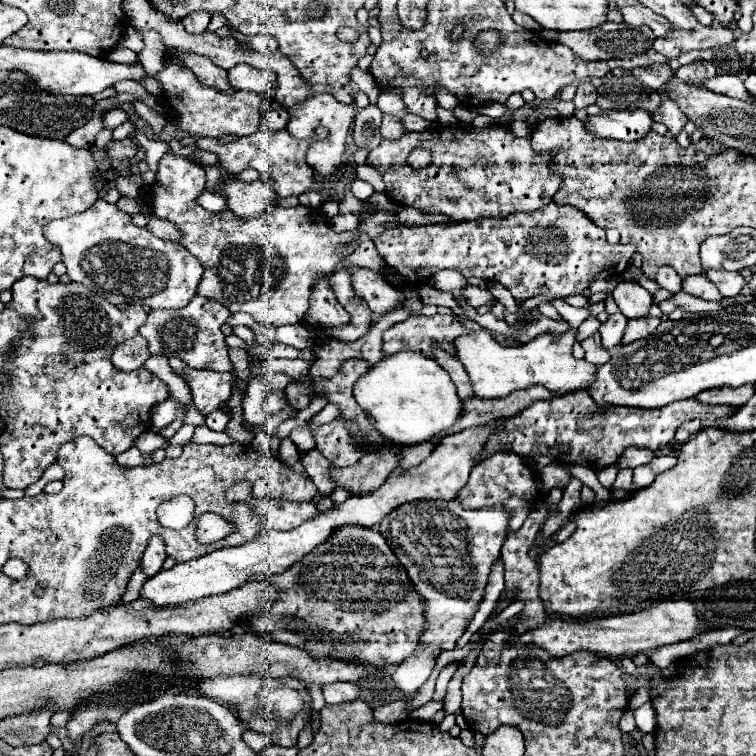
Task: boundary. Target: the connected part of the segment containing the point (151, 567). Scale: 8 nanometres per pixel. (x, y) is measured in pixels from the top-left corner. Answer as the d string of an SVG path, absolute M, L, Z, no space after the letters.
M153 536L143 558L141 558L141 568L143 568L143 574L147 574L147 578L155 576L159 570L161 570L161 564L163 560L167 558L165 554L165 544L159 536Z

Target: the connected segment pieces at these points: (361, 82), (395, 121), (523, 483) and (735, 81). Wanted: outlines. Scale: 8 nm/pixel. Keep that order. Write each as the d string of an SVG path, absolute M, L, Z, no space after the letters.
M359 67L354 68L351 72L350 83L363 91L368 96L371 104L377 104L380 89L369 72L363 71Z
M383 114L383 122L381 122L381 136L387 140L397 140L401 138L405 132L403 122L397 116L391 114Z
M497 452L473 468L469 482L459 490L457 498L461 500L461 504L465 508L483 508L483 506L507 508L511 512L509 532L515 532L521 528L533 502L539 498L539 492L535 486L535 472L529 468L529 464L523 456L513 454L513 452Z
M729 74L729 76L715 76L713 80L705 80L705 82L699 82L697 86L705 86L713 92L721 92L721 94L727 94L731 98L739 98L739 100L745 100L745 102L751 102L749 100L749 92L745 90L743 86L743 80L735 74Z

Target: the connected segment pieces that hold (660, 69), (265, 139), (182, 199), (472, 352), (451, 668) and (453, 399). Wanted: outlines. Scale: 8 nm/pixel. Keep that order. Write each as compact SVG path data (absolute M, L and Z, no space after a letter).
M653 64L649 68L633 68L631 72L637 80L641 80L653 90L659 90L675 74L675 70L669 70L667 64Z
M279 130L275 134L257 132L253 136L237 138L235 142L229 142L229 144L219 144L217 140L209 140L209 138L197 140L195 144L201 150L215 152L219 156L221 166L229 174L239 174L241 170L255 168L259 172L261 180L265 184L269 184L269 188L273 188L273 192L279 198L299 196L299 194L307 192L311 188L311 184L313 184L313 170L309 168L309 164L305 160L305 152L307 152L310 142L308 140L295 140L287 130Z
M167 152L159 162L157 180L151 188L153 212L169 220L181 232L181 244L195 254L205 274L197 294L225 304L231 312L247 312L257 322L279 328L303 320L309 308L309 294L313 282L321 272L333 270L337 260L343 258L341 250L347 240L359 234L379 236L391 212L375 212L365 218L357 230L337 234L329 228L327 218L307 206L295 208L267 208L261 216L241 220L233 212L209 212L197 204L197 196L205 188L205 170L183 156Z
M487 330L475 332L471 336L461 336L455 342L457 358L465 366L473 390L477 398L503 398L509 396L515 390L523 390L535 384L545 386L549 392L555 392L555 396L565 396L565 392L577 392L577 390L589 390L595 382L597 366L587 360L577 360L573 356L573 342L575 334L555 334L555 332L541 332L531 342L517 346L517 348L505 348L497 344Z
M454 660L453 662L445 666L438 675L438 678L436 680L435 692L432 697L433 701L442 701L442 699L445 697L448 683L452 678L454 672L456 671L458 662L458 660Z
M397 352L385 356L361 376L353 394L357 404L375 420L375 428L399 446L415 446L441 434L461 416L461 400L449 374L419 352Z

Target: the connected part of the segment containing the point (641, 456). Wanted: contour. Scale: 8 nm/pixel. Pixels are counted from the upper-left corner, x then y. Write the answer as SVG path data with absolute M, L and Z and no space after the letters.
M627 448L623 454L621 454L621 458L617 460L617 468L637 468L637 466L641 466L641 464L647 464L647 462L651 462L655 456L653 456L653 452L651 450L647 450L647 448Z

